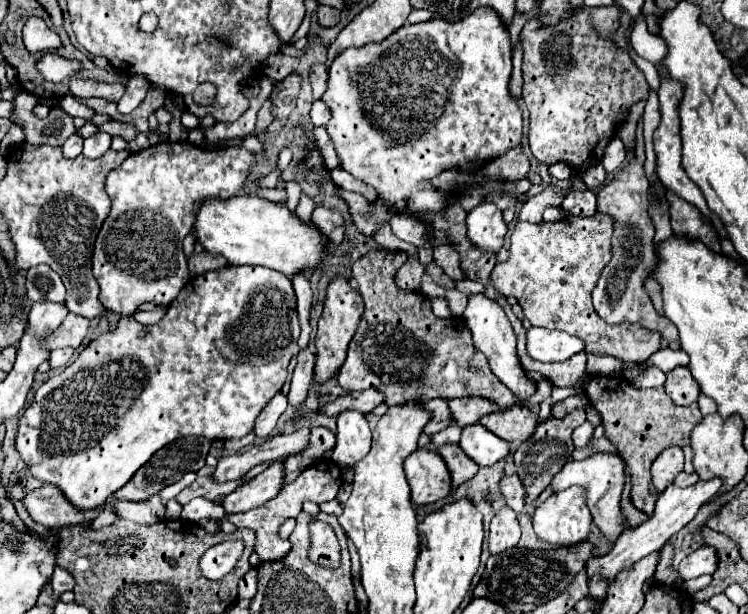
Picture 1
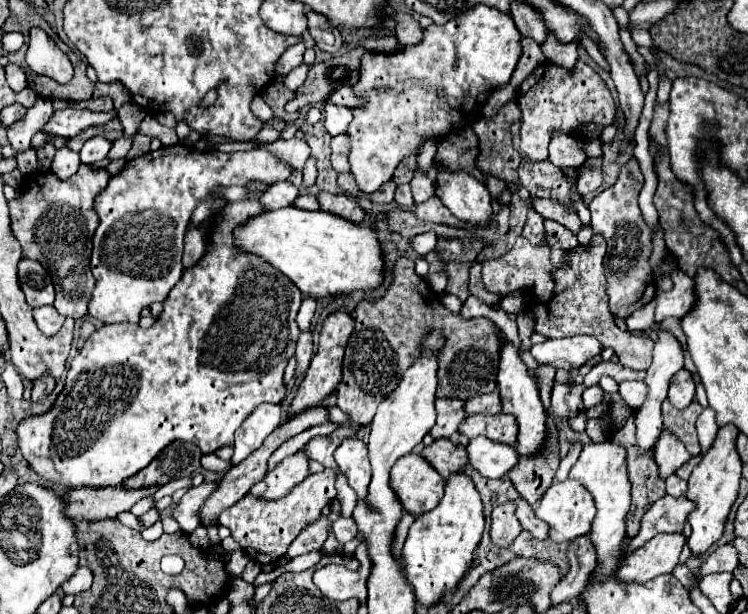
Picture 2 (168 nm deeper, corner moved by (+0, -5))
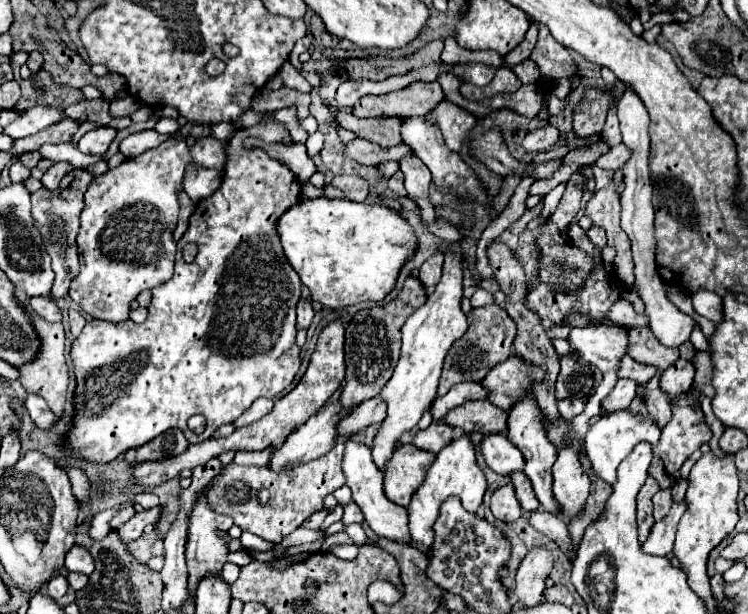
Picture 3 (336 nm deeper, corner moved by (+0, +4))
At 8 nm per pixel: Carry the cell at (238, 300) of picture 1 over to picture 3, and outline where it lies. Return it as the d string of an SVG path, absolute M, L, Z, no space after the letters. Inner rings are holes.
M265 120L263 124L251 126L251 128L241 128L231 140L229 140L229 162L225 166L223 172L223 184L219 188L217 194L201 200L197 204L197 210L191 216L189 222L189 230L185 232L185 236L177 242L177 262L175 262L175 274L169 282L153 288L153 302L149 306L149 314L147 320L143 324L135 324L133 320L127 322L105 322L105 320L89 320L83 328L83 332L73 340L71 344L71 360L73 360L73 372L75 372L75 396L73 396L73 404L75 404L75 416L73 416L73 424L71 430L65 434L63 438L63 450L71 452L73 458L79 460L87 460L93 464L109 464L113 462L117 456L125 454L127 450L139 448L147 442L151 442L155 436L171 430L171 428L179 428L183 430L185 438L189 440L189 444L199 444L207 438L211 438L211 434L221 428L223 424L231 424L233 420L237 420L257 398L265 396L265 398L277 398L295 378L299 366L301 366L301 358L299 358L299 346L295 344L295 334L297 334L297 324L295 324L295 306L299 302L299 294L301 294L301 280L297 276L297 272L291 268L291 264L285 260L285 254L281 250L281 242L277 240L277 232L275 232L275 222L277 216L281 216L287 208L291 208L293 204L297 204L297 196L301 196L301 188L299 182L295 178L295 174L281 166L281 162L275 162L273 158L267 156L265 150L261 148L245 148L243 140L245 138L259 138L265 144L273 144L273 142L291 142L289 132L285 130L283 124L273 122L273 120ZM195 242L197 246L197 256L191 264L187 264L183 260L183 246ZM193 414L203 414L207 418L207 428L203 434L193 434L187 426L187 420Z

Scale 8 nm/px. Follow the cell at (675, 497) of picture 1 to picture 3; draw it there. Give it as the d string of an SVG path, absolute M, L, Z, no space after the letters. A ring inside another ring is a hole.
M659 490L655 496L653 496L653 518L655 520L661 520L669 510L671 510L671 504L673 504L673 498L671 498L671 490Z

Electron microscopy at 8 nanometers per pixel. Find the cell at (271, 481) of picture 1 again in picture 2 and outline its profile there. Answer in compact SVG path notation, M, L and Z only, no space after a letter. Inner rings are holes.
M299 449L295 455L285 457L275 469L271 469L253 489L251 495L265 499L281 499L291 493L295 485L299 485L309 475L309 457L305 449Z

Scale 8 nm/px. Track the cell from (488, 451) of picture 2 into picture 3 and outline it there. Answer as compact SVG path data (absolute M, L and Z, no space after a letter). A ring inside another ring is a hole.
M487 434L481 442L481 454L487 466L497 474L511 474L523 468L521 452L507 440L505 434Z

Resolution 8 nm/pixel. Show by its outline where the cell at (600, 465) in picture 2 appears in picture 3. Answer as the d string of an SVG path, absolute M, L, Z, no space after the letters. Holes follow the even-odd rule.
M621 410L621 412L613 412L609 416L599 418L597 424L593 424L585 436L585 450L587 450L587 458L591 460L591 466L595 470L595 474L605 480L609 486L615 484L615 472L617 466L629 456L629 452L633 450L633 446L641 440L657 444L661 436L661 430L657 428L655 420L639 420L637 416L633 416L629 410Z

